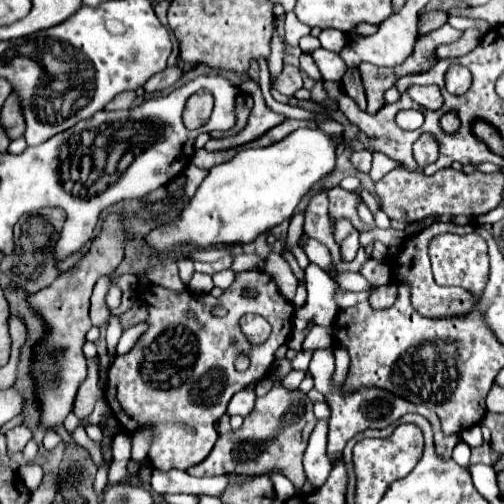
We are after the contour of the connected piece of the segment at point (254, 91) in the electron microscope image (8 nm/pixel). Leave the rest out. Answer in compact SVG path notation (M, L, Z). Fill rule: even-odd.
M246 81L240 85L242 91L248 91L254 99L254 109L250 113L250 119L248 119L248 125L246 129L242 129L238 135L234 137L224 137L224 139L210 139L206 143L206 151L222 151L222 149L232 149L232 147L240 147L240 145L246 145L250 143L252 139L258 139L262 137L268 129L280 125L286 117L280 115L280 113L274 113L266 103L264 103L264 97L262 97L262 91L258 87L256 81Z

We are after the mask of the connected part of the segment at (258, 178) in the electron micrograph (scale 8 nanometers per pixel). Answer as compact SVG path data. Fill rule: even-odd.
M296 129L292 135L284 137L282 141L260 147L260 149L242 149L232 157L230 161L216 165L210 169L210 175L202 181L196 195L186 203L180 217L172 223L166 223L162 227L156 227L152 233L148 233L146 243L154 247L156 251L170 253L178 245L190 245L190 247L210 247L216 243L252 243L258 235L262 235L283 221L290 221L292 213L296 211L302 197L312 189L314 183L318 183L322 177L332 173L336 167L336 143L332 135L324 133L322 129Z

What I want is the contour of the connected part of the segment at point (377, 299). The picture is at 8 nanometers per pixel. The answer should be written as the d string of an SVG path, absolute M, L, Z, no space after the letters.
M395 282L377 287L376 293L372 293L372 297L370 297L370 305L374 309L386 309L386 307L394 305L394 301L397 299L397 291L398 285Z

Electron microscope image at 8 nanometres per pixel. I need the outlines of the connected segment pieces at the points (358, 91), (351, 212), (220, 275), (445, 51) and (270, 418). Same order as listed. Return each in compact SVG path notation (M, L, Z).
M348 69L344 73L342 87L344 87L344 93L352 97L360 109L366 109L366 95L364 95L364 85L362 85L358 69Z
M332 187L328 191L328 201L330 201L330 215L334 219L340 219L340 217L348 217L350 221L358 215L356 211L356 205L358 205L358 195L356 193L350 193L350 191L344 191L340 187Z
M227 269L218 272L212 276L214 285L226 290L235 279L235 272L231 269Z
M468 29L468 31L464 31L462 39L458 39L456 43L452 43L452 45L444 45L444 47L438 47L438 49L436 49L436 55L438 55L440 59L466 55L466 53L470 53L470 51L478 45L478 41L480 40L480 33L478 33L476 29Z
M288 361L274 363L270 373L272 389L264 397L256 399L254 409L244 417L244 423L240 429L218 437L216 447L210 451L208 459L200 463L200 467L192 467L192 471L188 471L190 475L200 475L200 477L216 477L226 473L262 475L268 469L278 467L294 483L296 493L302 495L302 485L306 481L302 455L308 445L308 441L304 441L304 427L308 427L308 437L310 437L318 419L314 417L314 411L312 411L314 403L308 399L306 393L302 393L300 389L286 389L282 385L282 379L290 371L292 371L292 365Z

